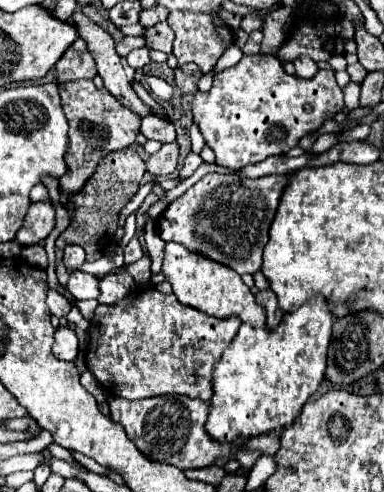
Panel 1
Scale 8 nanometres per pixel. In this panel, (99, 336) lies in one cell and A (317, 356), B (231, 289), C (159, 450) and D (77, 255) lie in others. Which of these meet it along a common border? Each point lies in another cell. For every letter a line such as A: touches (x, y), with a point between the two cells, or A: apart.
A: touches (217, 360)
B: touches (204, 311)
C: touches (158, 395)
D: apart

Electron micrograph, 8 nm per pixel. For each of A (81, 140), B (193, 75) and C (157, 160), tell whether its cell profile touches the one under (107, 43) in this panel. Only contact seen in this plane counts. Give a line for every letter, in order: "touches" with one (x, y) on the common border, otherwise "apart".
A: touches (121, 102)
B: apart
C: apart

